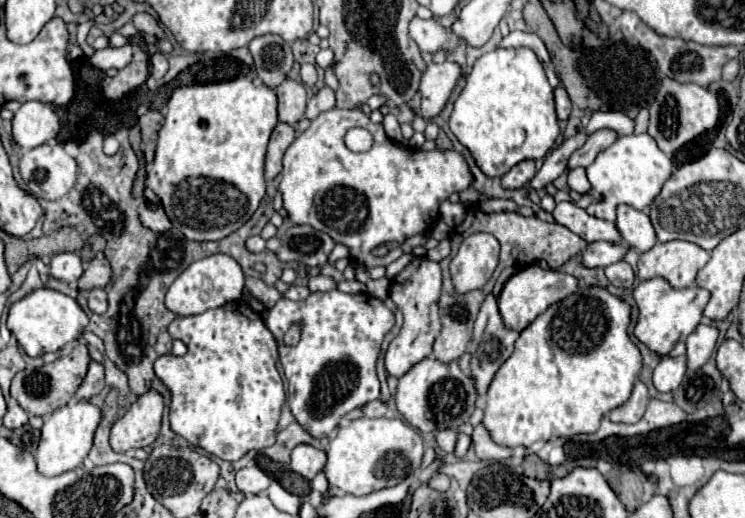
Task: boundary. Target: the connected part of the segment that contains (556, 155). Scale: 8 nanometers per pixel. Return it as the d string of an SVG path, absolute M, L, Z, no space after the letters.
M576 133L574 137L566 139L562 145L558 145L554 151L550 151L550 155L546 155L544 159L544 165L542 169L534 175L534 179L530 181L530 189L534 191L540 191L544 189L548 183L556 181L564 171L566 171L566 163L568 163L568 157L578 149L582 147L586 141L586 135L584 133Z

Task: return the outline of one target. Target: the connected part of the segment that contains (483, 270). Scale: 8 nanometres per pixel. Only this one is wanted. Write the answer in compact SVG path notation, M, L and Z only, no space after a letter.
M474 233L466 237L450 261L450 275L454 289L458 293L468 293L480 289L492 275L498 265L500 243L494 235Z

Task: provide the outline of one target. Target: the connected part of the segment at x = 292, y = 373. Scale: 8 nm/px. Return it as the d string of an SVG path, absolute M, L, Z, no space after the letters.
M338 289L328 293L312 293L304 301L288 301L282 297L272 309L266 311L264 323L272 333L288 331L290 325L300 327L300 343L296 347L282 347L280 361L284 365L284 375L288 379L290 411L296 417L296 421L304 427L304 431L308 431L314 439L328 437L346 413L380 397L376 361L386 333L394 327L394 315L380 299L368 293L350 295Z

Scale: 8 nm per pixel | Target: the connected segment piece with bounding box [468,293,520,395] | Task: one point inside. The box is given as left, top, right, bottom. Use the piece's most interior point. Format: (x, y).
(492, 344)

